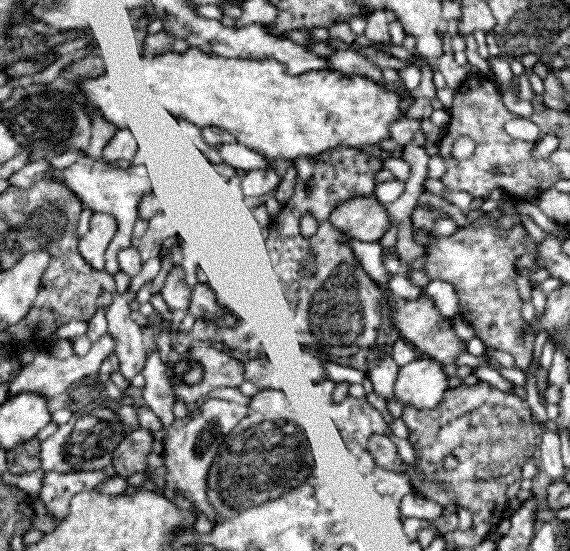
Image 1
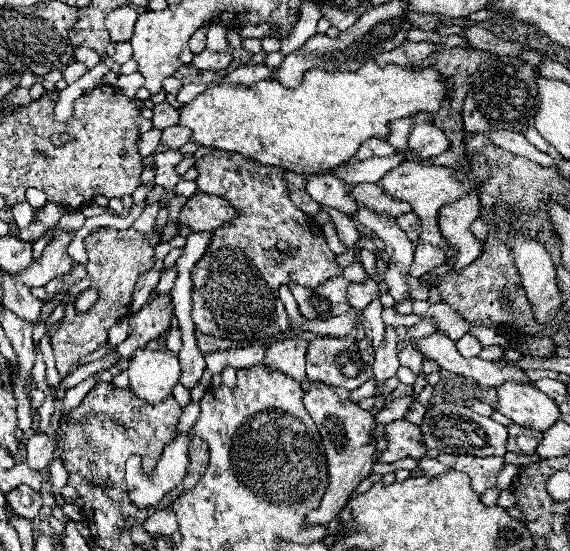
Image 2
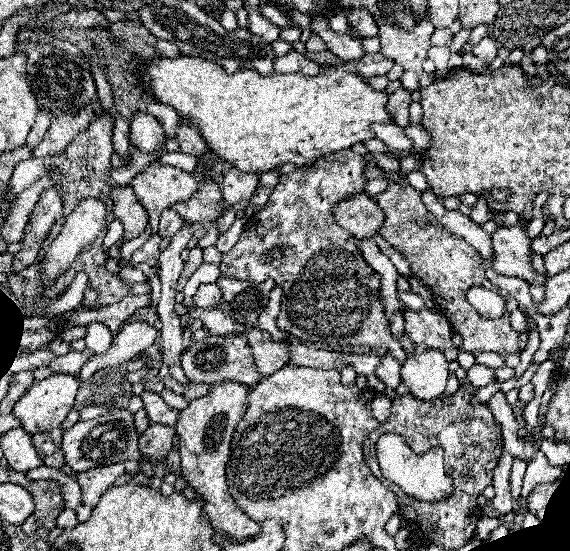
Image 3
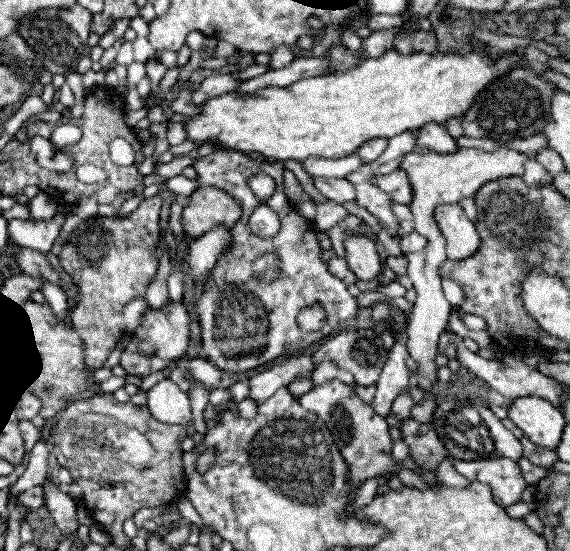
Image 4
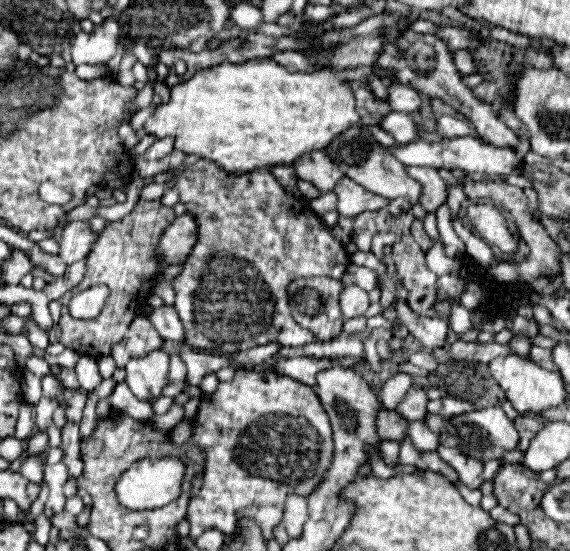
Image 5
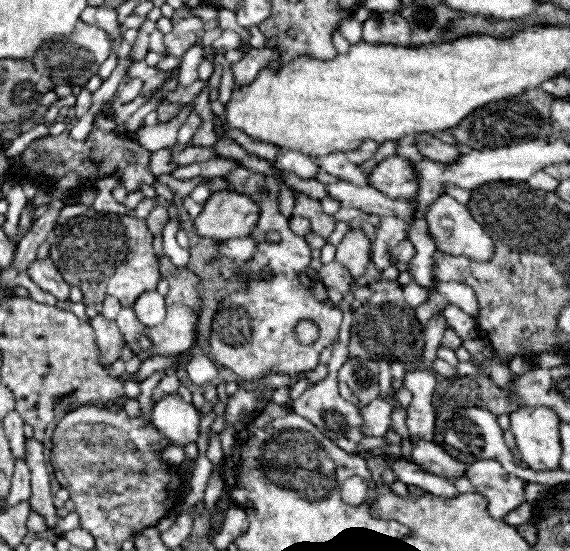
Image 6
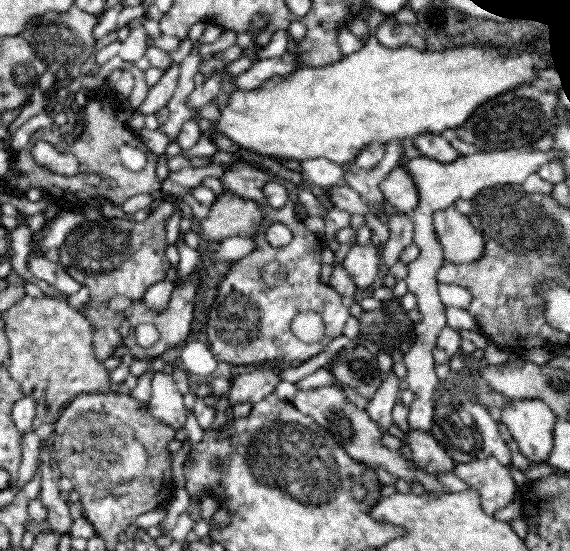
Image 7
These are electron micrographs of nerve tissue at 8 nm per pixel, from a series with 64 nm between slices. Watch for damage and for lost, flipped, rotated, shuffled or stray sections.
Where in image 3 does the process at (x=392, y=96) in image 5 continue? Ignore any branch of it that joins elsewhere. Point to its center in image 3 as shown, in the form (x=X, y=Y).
(x=165, y=116)

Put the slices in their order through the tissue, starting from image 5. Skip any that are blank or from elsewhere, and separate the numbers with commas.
5, 3, 2, 1, 4, 7, 6

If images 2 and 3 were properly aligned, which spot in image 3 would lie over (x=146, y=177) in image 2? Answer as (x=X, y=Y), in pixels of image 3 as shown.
(x=414, y=175)

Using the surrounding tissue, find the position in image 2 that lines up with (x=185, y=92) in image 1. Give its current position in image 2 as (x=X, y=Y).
(x=389, y=103)

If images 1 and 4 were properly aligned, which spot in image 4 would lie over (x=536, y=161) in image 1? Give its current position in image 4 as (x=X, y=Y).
(x=55, y=166)

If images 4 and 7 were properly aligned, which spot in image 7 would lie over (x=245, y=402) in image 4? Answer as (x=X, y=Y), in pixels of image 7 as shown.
(x=238, y=394)

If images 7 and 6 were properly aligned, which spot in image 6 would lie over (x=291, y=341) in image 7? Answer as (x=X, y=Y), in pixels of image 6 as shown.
(x=289, y=345)

